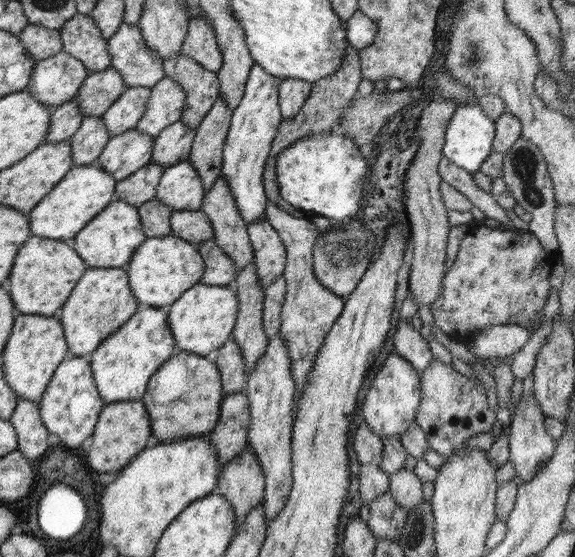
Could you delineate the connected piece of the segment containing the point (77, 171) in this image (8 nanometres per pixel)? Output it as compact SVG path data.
M96 164L73 165L60 182L26 214L31 234L71 242L95 214L100 213L114 200L117 182L109 172Z

